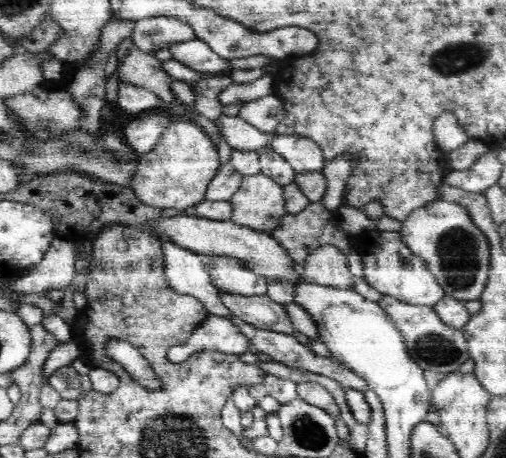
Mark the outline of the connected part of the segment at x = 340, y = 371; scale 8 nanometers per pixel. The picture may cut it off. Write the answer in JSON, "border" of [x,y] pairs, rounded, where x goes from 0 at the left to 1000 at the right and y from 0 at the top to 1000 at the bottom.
{"border":[[[466,690],[451,692],[451,697],[472,716],[472,723],[484,729],[484,736],[494,740],[494,753],[500,753],[508,766],[534,775],[540,786],[559,793],[567,801],[599,806],[615,814],[636,819],[638,823],[652,823],[654,828],[662,828],[662,832],[672,836],[678,845],[713,852],[715,856],[729,849],[727,836],[708,814],[694,810],[688,801],[682,801],[654,779],[623,773],[623,769],[615,766],[615,760],[595,751],[579,729],[567,731],[542,723],[518,721],[500,714],[496,707],[478,701]]]}

